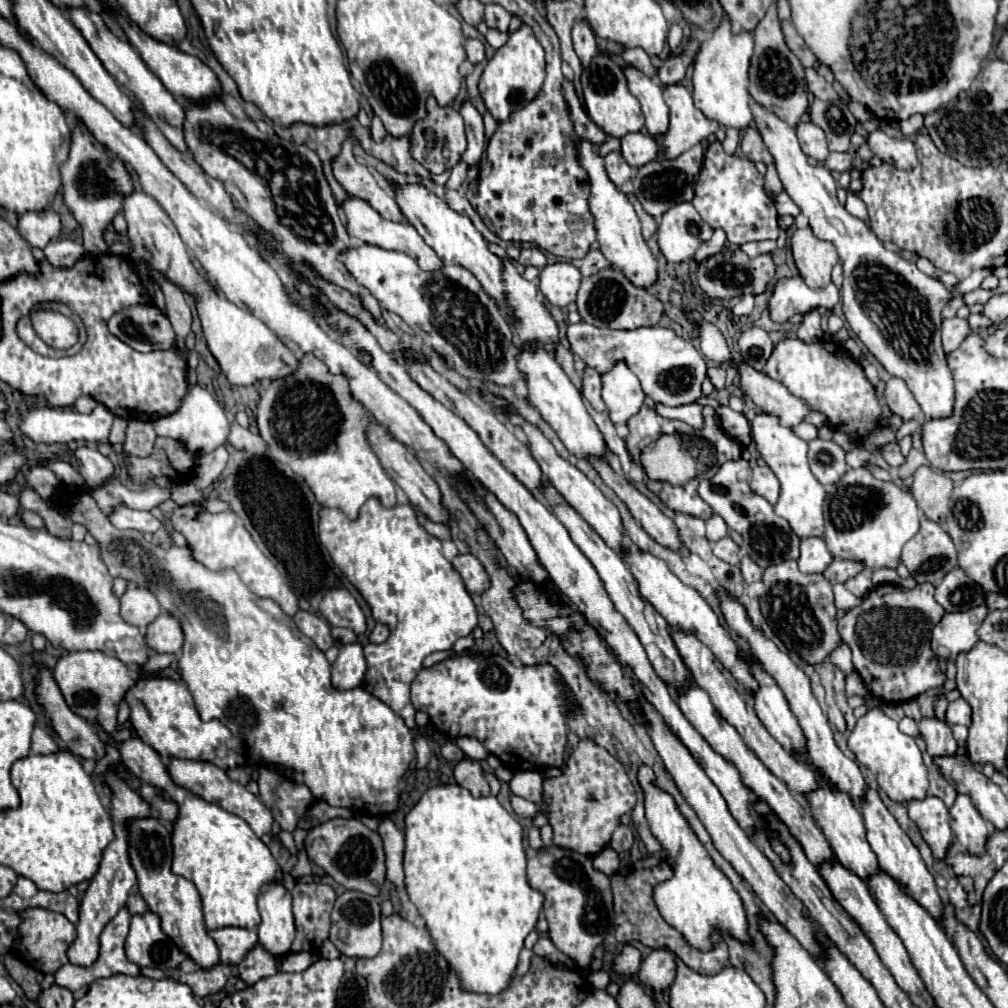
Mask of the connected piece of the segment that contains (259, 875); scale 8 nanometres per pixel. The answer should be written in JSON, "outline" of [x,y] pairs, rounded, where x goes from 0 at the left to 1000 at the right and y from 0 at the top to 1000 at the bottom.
{"outline":[[[133,731],[123,737],[117,737],[117,745],[121,757],[145,777],[159,781],[171,795],[179,799],[179,809],[173,814],[171,838],[173,838],[173,854],[171,864],[192,874],[200,898],[202,898],[202,914],[206,922],[218,920],[242,920],[254,922],[258,918],[256,906],[256,890],[258,882],[266,876],[274,874],[276,856],[270,850],[268,842],[260,836],[258,830],[246,820],[242,813],[222,805],[220,801],[206,797],[187,783],[181,783],[171,777],[163,755],[159,749],[147,741],[141,733]]]}

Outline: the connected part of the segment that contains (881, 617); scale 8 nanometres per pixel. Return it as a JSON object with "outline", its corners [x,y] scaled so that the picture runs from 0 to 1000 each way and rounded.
{"outline":[[[913,578],[907,584],[877,580],[873,586],[861,590],[853,602],[843,604],[831,616],[831,626],[833,626],[835,638],[839,638],[845,644],[847,662],[867,691],[871,691],[875,697],[897,697],[897,695],[903,695],[905,691],[911,691],[917,686],[933,682],[937,678],[938,672],[933,668],[931,652],[927,650],[927,646],[923,642],[925,622],[929,618],[933,618],[937,608],[938,606],[927,594],[925,578]]]}

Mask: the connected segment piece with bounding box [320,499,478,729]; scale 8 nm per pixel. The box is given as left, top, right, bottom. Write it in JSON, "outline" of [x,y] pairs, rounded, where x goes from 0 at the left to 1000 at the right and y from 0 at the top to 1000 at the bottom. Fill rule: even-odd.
{"outline":[[[365,495],[353,517],[347,517],[337,505],[321,503],[317,507],[317,537],[323,541],[333,563],[345,572],[345,576],[367,600],[371,616],[387,622],[387,632],[379,640],[361,642],[365,666],[359,682],[373,689],[377,695],[385,697],[385,701],[389,701],[389,705],[393,705],[407,723],[411,723],[413,703],[407,697],[407,678],[419,664],[419,654],[435,644],[448,644],[456,632],[466,630],[474,620],[474,608],[458,578],[458,572],[438,551],[438,539],[423,529],[423,525],[415,519],[407,501],[391,501],[389,505],[383,505],[375,495]]]}

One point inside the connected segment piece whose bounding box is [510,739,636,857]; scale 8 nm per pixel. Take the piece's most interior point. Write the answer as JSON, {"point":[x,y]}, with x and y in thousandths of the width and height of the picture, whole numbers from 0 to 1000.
{"point":[580,797]}

